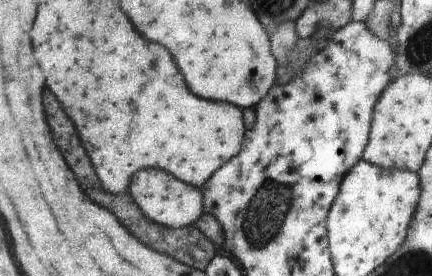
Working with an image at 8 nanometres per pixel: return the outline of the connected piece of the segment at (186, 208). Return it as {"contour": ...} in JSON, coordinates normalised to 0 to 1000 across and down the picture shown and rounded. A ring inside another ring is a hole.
{"contour":[[[377,612],[322,620],[308,649],[303,703],[324,739],[336,779],[389,822],[428,826],[447,819],[454,797],[475,772],[465,685],[412,649],[400,627]]]}

